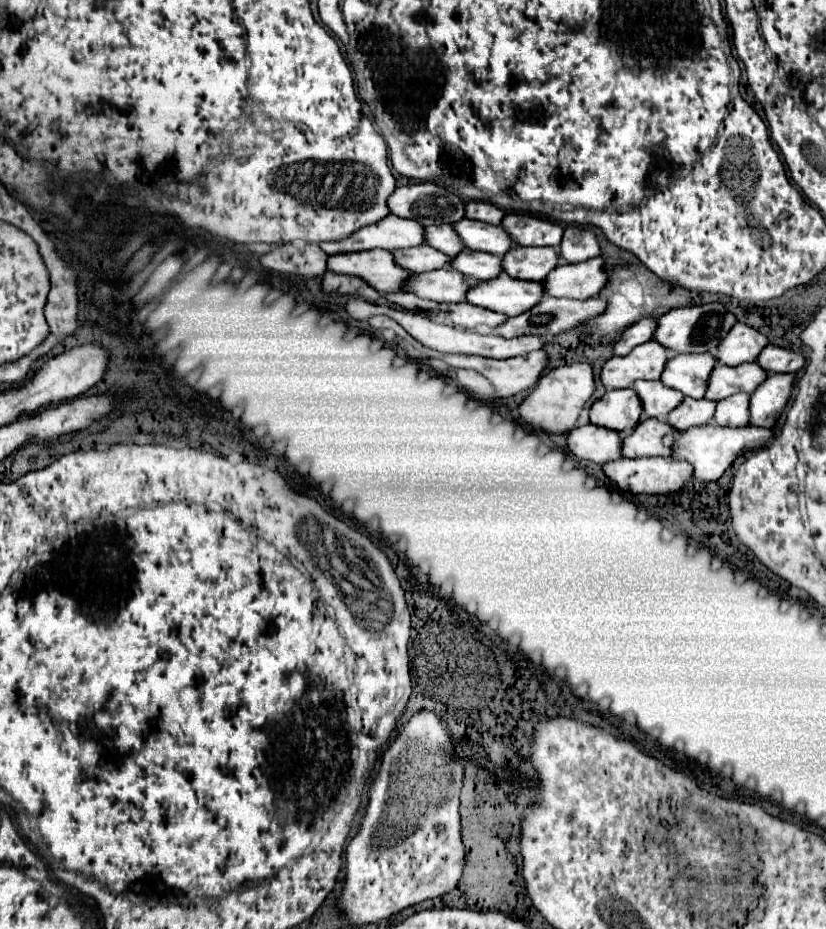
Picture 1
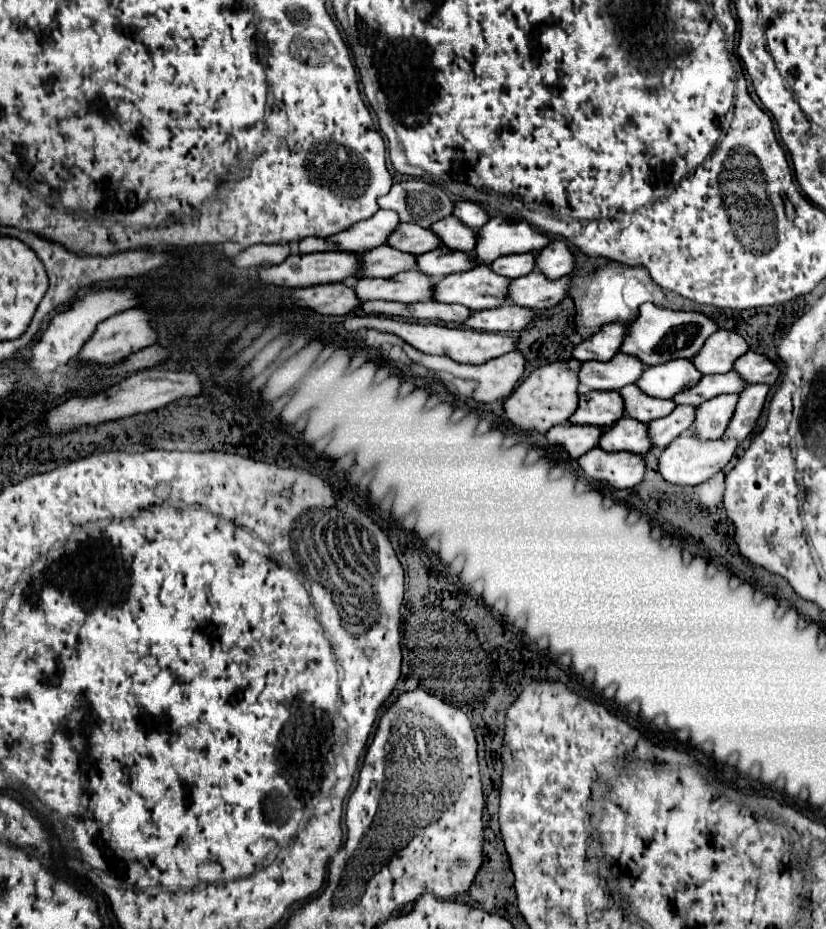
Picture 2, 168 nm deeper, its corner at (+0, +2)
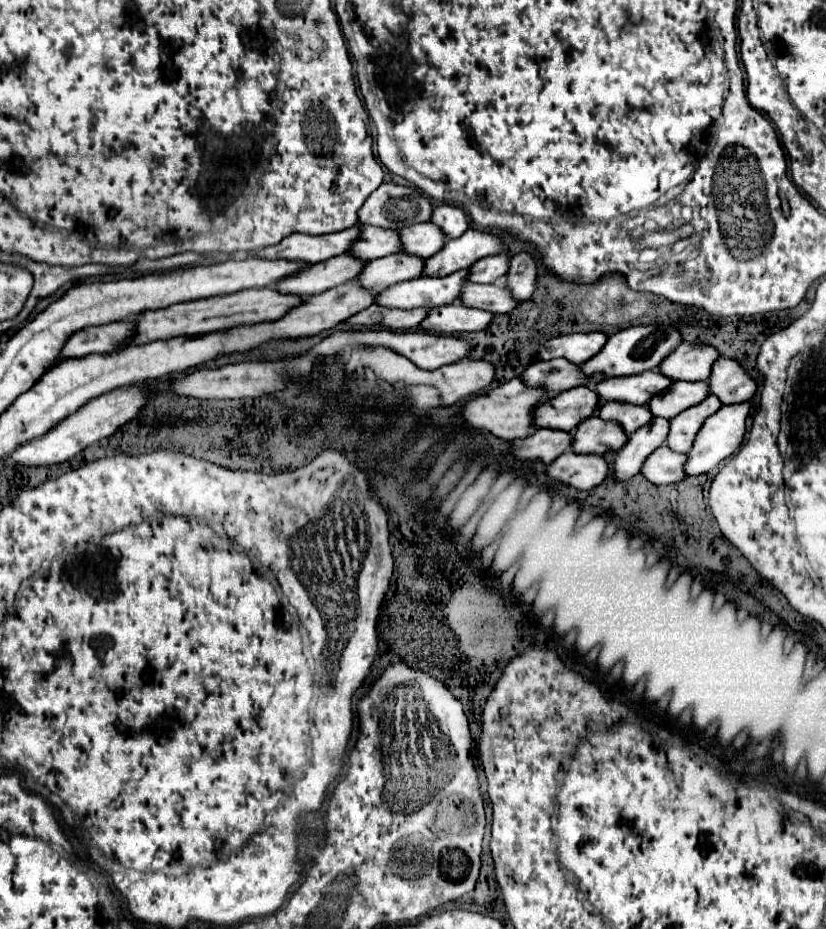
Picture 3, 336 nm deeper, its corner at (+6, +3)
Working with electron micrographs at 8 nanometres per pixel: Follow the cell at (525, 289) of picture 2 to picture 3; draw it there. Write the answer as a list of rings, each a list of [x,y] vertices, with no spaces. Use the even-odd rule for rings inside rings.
[[[464,283],[462,291],[462,303],[468,307],[486,309],[492,313],[510,313],[514,307],[520,305],[512,297],[512,291],[504,285],[476,285],[476,283]]]

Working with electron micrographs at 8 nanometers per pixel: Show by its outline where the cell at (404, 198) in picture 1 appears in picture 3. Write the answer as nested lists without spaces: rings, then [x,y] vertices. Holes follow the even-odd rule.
[[[382,183],[360,207],[358,219],[364,225],[402,229],[414,223],[430,221],[432,217],[430,199],[416,187]]]

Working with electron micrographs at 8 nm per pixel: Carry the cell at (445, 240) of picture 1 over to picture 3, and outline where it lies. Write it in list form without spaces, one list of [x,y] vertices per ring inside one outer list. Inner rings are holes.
[[[364,225],[362,227],[362,235],[358,239],[358,243],[352,245],[352,255],[364,259],[364,261],[372,261],[372,259],[380,259],[392,253],[400,253],[402,249],[402,241],[398,231],[394,229],[384,229],[384,227],[374,227],[374,225]]]

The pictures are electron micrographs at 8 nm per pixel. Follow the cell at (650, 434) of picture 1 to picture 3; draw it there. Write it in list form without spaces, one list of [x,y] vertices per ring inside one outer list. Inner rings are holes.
[[[590,417],[578,425],[572,445],[576,453],[604,455],[608,451],[618,451],[626,443],[628,435],[624,433],[618,421],[604,421],[600,417]]]

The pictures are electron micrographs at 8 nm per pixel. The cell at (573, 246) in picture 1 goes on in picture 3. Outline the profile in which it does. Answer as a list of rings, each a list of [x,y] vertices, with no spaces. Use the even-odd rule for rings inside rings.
[[[520,251],[510,259],[510,271],[506,287],[518,301],[526,301],[532,297],[538,281],[538,261],[530,251]]]

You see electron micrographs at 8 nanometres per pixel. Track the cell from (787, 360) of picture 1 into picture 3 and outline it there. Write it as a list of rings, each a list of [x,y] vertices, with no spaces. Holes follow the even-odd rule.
[[[720,357],[712,365],[712,377],[708,383],[712,393],[724,405],[748,401],[756,393],[756,379],[732,357]]]

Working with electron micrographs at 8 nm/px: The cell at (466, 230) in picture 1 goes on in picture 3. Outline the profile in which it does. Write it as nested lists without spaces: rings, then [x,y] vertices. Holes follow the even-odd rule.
[[[432,221],[404,227],[400,229],[400,237],[406,253],[414,253],[424,259],[436,255],[446,243],[444,231],[440,231],[440,227],[436,227]]]

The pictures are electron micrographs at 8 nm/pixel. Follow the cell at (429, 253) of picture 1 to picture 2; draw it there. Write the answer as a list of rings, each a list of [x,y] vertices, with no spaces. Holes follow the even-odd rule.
[[[382,244],[360,254],[360,278],[390,278],[398,272],[414,270],[414,260],[414,254]]]

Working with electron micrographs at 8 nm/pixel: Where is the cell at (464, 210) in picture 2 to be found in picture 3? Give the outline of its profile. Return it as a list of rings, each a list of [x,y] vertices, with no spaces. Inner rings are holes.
[[[438,205],[432,215],[432,223],[436,223],[448,237],[460,237],[468,227],[468,215],[456,205]]]

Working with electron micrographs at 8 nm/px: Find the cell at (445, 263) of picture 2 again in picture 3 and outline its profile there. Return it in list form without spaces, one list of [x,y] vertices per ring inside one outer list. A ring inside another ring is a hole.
[[[408,253],[386,255],[382,259],[370,261],[358,275],[358,283],[368,289],[386,289],[390,285],[418,279],[424,271],[424,259]]]

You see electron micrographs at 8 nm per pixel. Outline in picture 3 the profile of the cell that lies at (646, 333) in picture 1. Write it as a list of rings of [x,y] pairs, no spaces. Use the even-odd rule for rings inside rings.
[[[594,331],[594,333],[572,333],[572,335],[562,335],[556,339],[550,339],[542,349],[540,349],[540,359],[554,359],[554,357],[564,357],[572,363],[586,363],[592,359],[606,343],[606,333]]]

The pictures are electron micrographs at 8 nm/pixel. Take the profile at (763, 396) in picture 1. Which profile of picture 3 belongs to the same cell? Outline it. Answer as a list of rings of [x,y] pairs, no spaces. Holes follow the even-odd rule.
[[[742,401],[742,403],[732,403],[732,405],[724,405],[720,407],[714,415],[710,415],[706,419],[706,423],[702,425],[702,429],[696,435],[694,447],[688,455],[688,463],[686,463],[686,471],[688,475],[700,475],[700,473],[708,473],[710,469],[714,469],[718,463],[722,463],[724,459],[728,459],[742,443],[744,433],[746,433],[746,417],[748,417],[748,409],[750,403]]]

